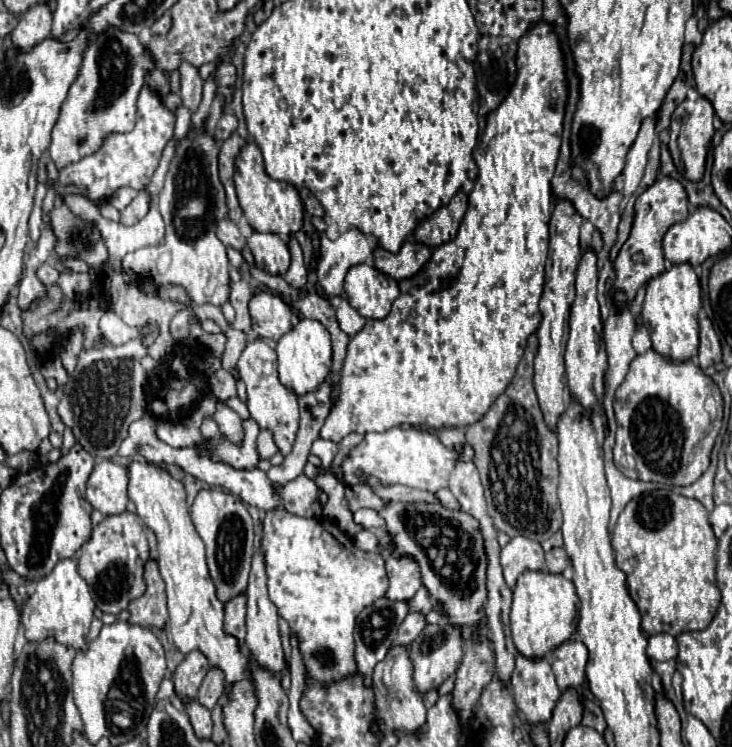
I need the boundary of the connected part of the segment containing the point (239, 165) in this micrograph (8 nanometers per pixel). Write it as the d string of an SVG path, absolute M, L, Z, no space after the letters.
M246 143L236 159L236 173L234 173L236 193L240 207L252 225L254 231L260 233L274 233L274 235L294 235L302 229L302 201L294 185L286 181L274 181L264 171L264 159L256 143Z

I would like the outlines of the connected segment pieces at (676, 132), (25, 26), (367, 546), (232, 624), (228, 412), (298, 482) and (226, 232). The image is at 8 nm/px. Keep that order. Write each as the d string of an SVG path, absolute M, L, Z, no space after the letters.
M698 97L696 101L682 101L676 111L672 113L672 125L670 125L670 153L674 157L676 163L682 163L678 167L682 167L684 177L690 181L700 181L702 173L704 173L704 165L706 165L706 153L708 153L708 145L712 141L714 135L714 107L706 97Z
M34 5L20 17L16 29L12 31L10 35L12 45L22 53L30 53L34 45L40 45L50 35L50 25L52 25L50 7Z
M362 529L356 533L354 537L354 545L362 551L376 551L378 549L378 537L374 531L368 531L368 529Z
M240 593L238 597L232 597L226 603L224 627L244 647L244 635L246 635L246 593Z
M218 405L212 419L218 423L222 437L234 445L242 445L242 419L236 411L232 411L228 405Z
M306 475L290 481L282 489L282 503L288 513L298 517L320 517L322 505L318 501L318 487Z
M228 217L218 221L218 229L216 229L216 237L224 243L224 245L230 245L234 249L244 249L246 247L246 239L240 235L238 231L238 225L234 221L230 221Z

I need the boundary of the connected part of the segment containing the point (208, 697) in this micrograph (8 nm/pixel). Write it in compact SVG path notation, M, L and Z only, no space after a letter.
M210 669L198 691L198 703L212 711L222 693L224 693L224 675L220 669Z

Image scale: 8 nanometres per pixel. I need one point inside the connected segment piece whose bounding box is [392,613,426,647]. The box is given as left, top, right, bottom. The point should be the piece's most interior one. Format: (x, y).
(412, 626)

